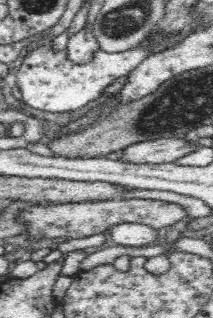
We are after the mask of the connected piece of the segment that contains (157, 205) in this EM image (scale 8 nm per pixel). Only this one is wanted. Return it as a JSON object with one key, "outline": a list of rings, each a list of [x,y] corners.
{"outline":[[[108,199],[106,201],[84,201],[83,203],[52,203],[51,205],[30,205],[20,214],[20,221],[27,224],[26,232],[36,238],[52,238],[57,241],[60,236],[66,238],[86,238],[98,232],[110,229],[120,222],[138,222],[153,229],[164,228],[189,217],[186,209],[177,202],[169,200]]]}

